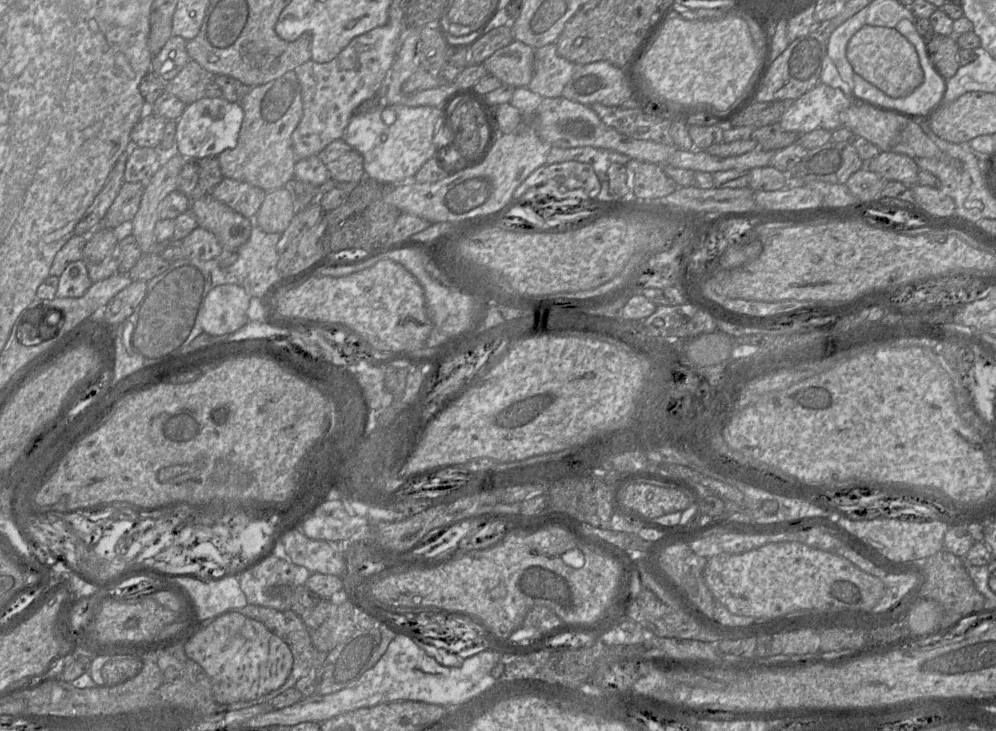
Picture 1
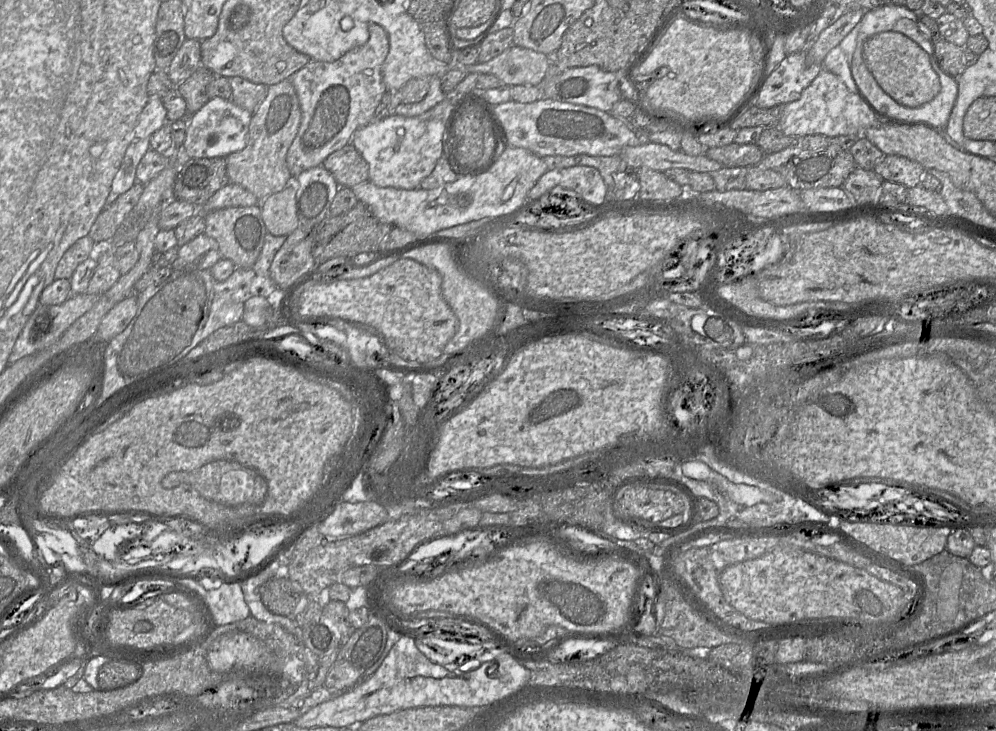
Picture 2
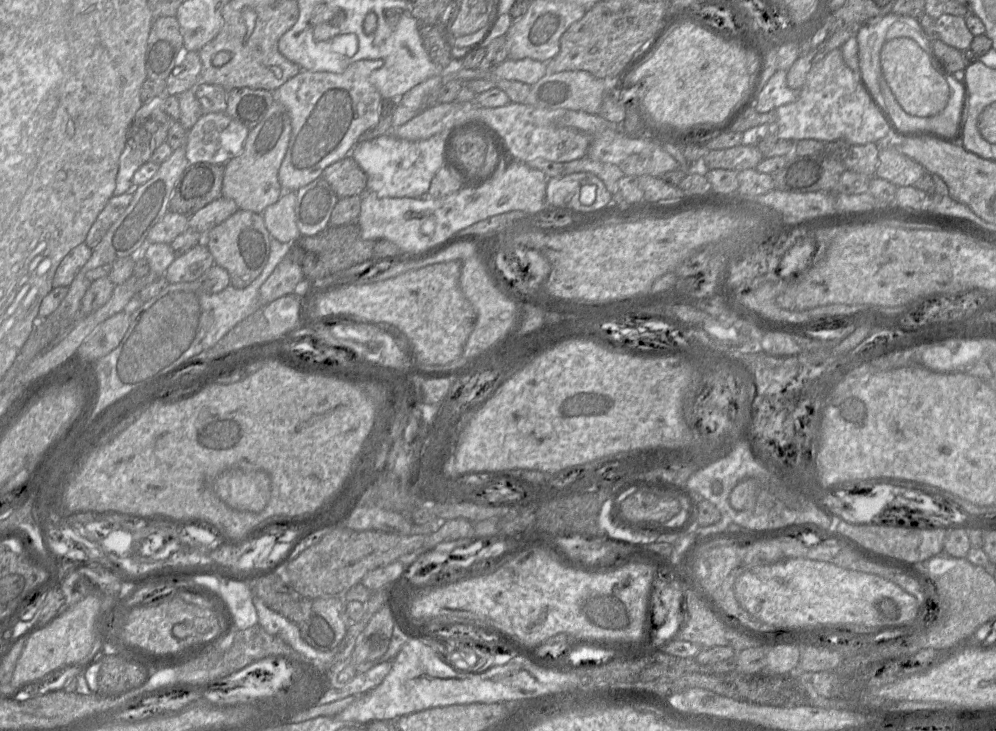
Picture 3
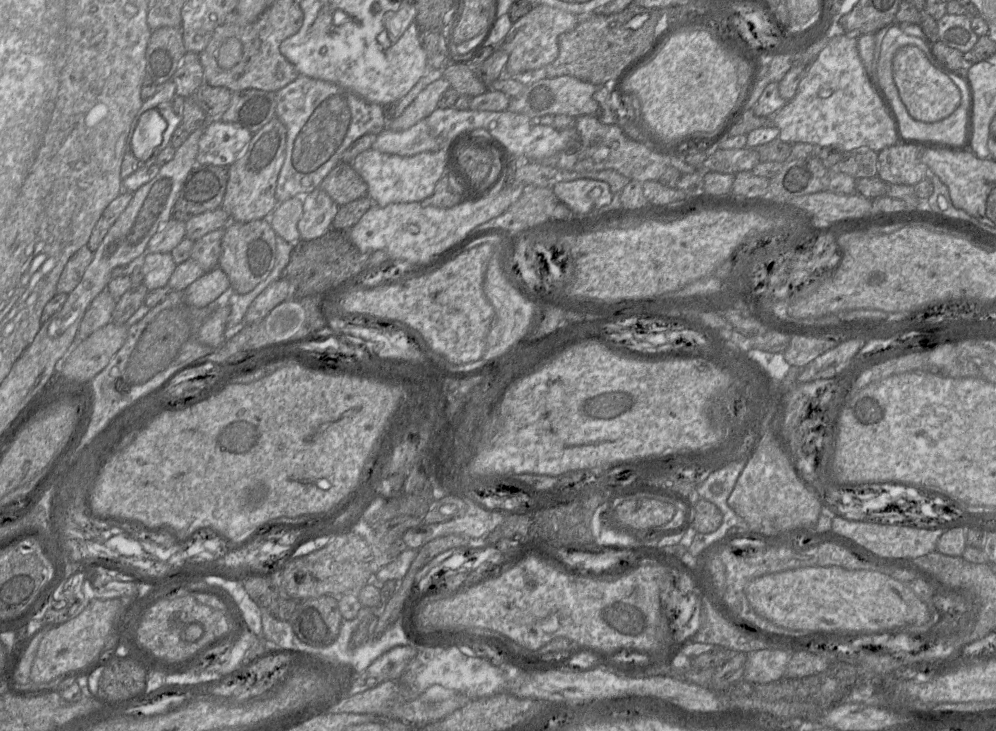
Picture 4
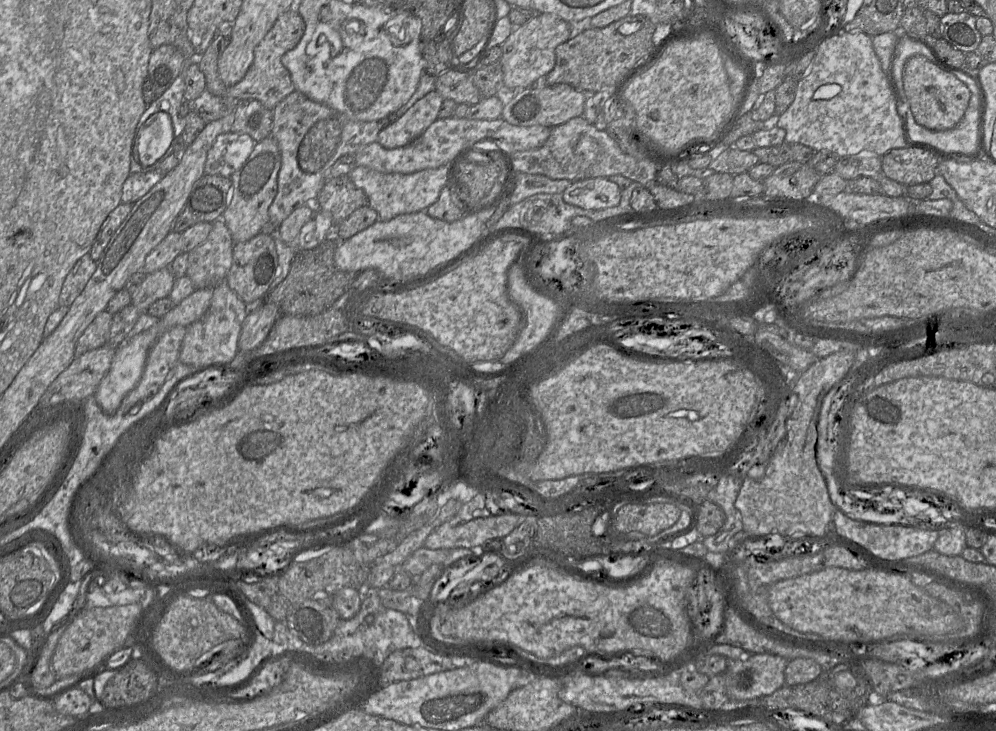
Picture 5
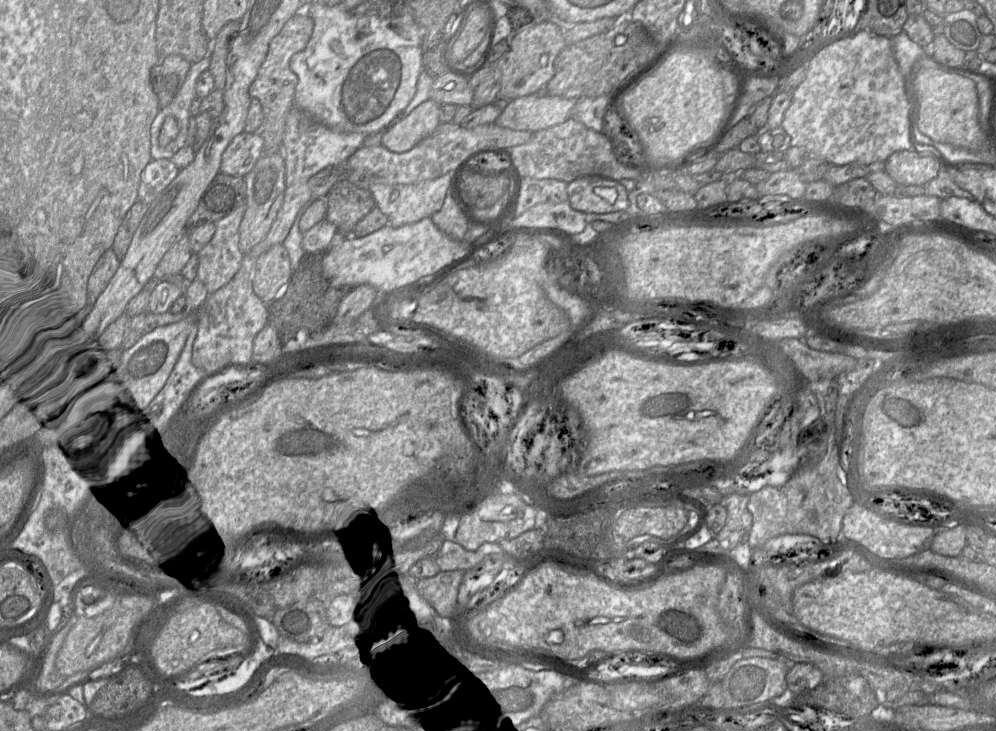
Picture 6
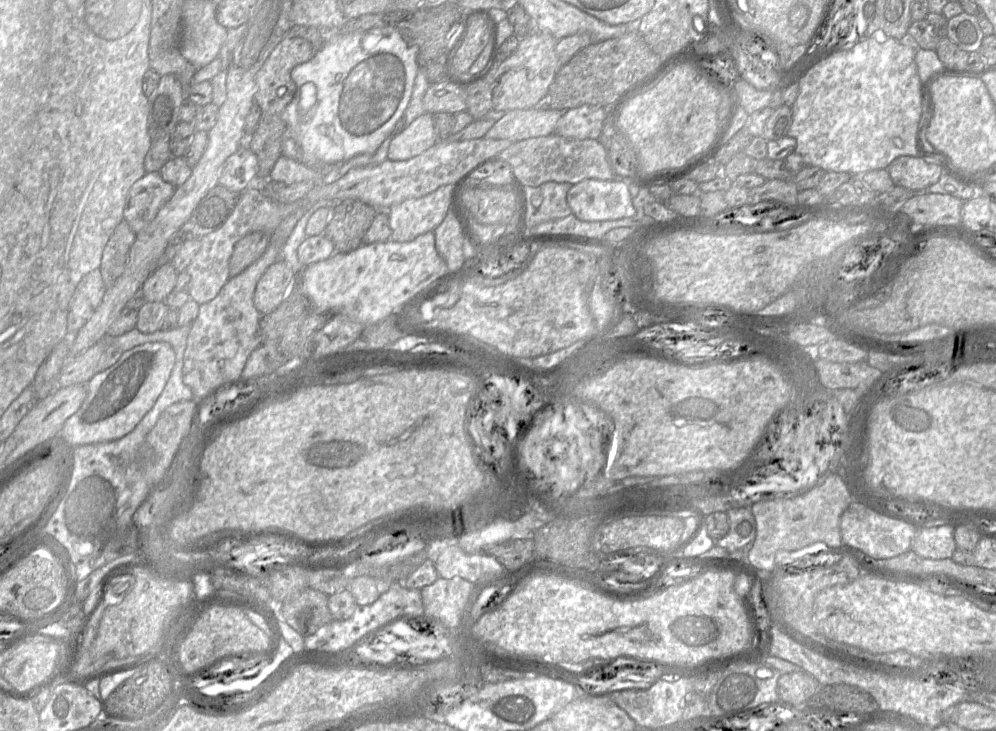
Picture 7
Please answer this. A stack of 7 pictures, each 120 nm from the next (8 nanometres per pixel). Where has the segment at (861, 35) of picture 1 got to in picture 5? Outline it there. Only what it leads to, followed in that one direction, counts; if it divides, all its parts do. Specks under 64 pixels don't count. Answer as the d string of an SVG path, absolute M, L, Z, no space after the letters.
M914 55L906 61L903 69L903 89L905 101L916 123L932 131L954 128L963 118L971 97L967 86L949 72L949 68L921 55Z

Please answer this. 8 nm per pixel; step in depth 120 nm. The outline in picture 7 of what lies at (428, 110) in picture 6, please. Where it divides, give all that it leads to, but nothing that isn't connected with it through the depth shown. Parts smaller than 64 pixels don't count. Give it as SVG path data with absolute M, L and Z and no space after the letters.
M425 112L393 138L388 159L404 161L413 158L432 147L438 139L433 114Z

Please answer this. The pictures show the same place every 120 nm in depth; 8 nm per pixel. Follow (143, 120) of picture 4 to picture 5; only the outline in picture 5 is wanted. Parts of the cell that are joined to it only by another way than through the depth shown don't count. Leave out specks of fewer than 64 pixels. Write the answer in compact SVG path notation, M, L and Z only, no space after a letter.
M166 112L152 114L138 129L136 148L139 161L144 166L153 165L172 143L173 125L171 117Z

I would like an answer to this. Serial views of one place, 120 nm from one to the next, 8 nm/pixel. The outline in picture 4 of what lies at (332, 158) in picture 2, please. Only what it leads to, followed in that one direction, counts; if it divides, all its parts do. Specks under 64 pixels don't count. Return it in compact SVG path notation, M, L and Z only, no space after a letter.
M340 162L323 179L320 188L338 205L367 195L367 184L350 163Z

